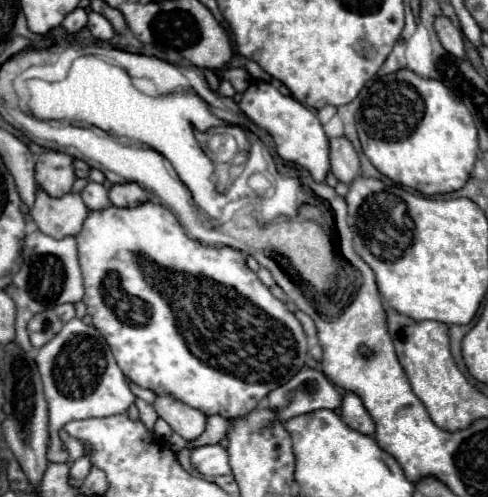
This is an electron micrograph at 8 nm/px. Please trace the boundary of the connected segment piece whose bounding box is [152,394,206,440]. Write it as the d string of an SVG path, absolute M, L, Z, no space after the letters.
M170 394L156 396L152 406L158 416L164 418L172 426L172 430L186 440L196 440L206 428L206 416L200 410L176 400Z

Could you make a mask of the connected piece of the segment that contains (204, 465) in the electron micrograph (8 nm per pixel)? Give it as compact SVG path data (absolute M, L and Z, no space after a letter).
M200 446L192 452L192 466L206 478L216 478L222 474L232 474L228 464L228 452L224 446Z

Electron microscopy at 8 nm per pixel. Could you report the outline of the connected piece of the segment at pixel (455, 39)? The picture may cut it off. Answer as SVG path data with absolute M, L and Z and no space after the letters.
M436 16L434 20L434 28L436 28L436 34L442 42L442 46L454 54L456 58L464 58L464 38L462 38L462 32L460 28L456 28L452 24L452 20L448 16Z

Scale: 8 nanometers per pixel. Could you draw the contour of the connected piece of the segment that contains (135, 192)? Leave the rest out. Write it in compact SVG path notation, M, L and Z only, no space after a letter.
M130 182L130 184L116 184L116 186L112 186L110 188L110 200L112 200L114 206L132 208L132 206L140 206L140 204L148 202L150 196L148 196L148 192L142 186Z

